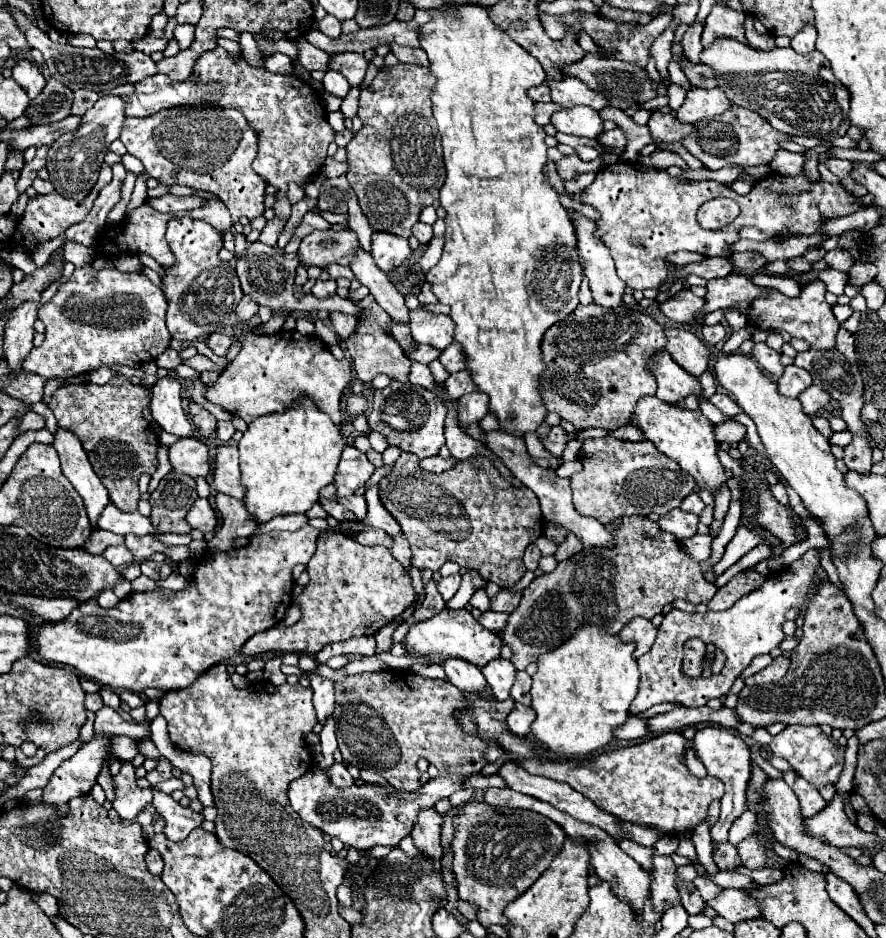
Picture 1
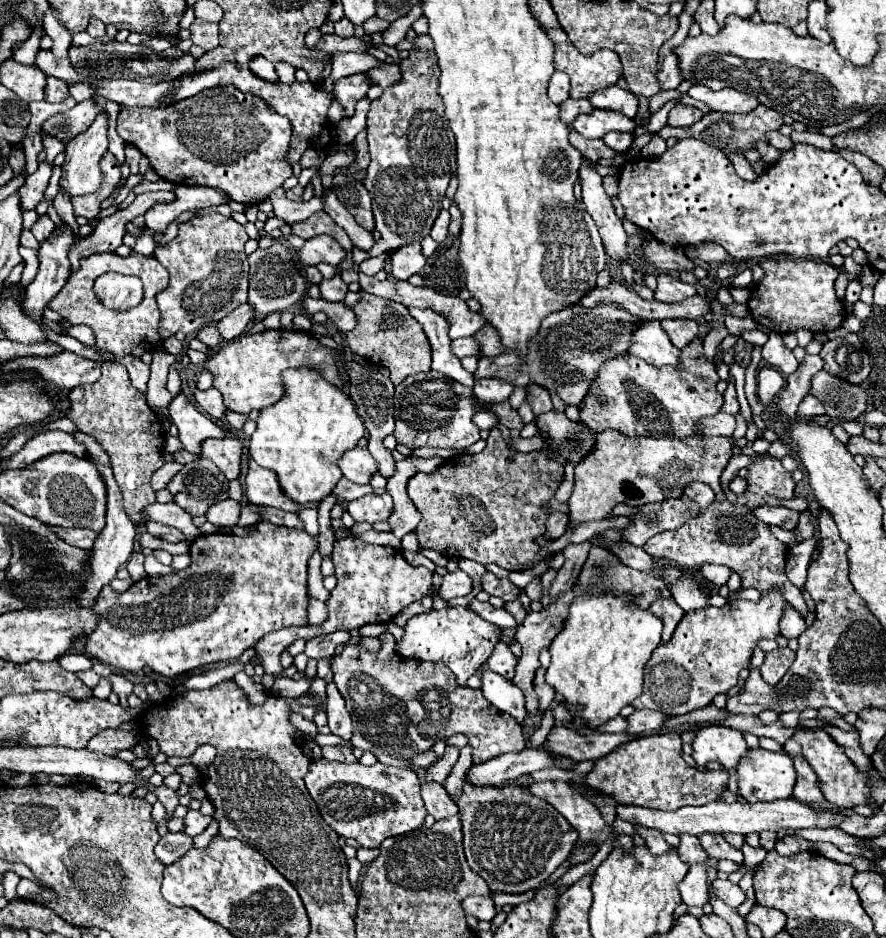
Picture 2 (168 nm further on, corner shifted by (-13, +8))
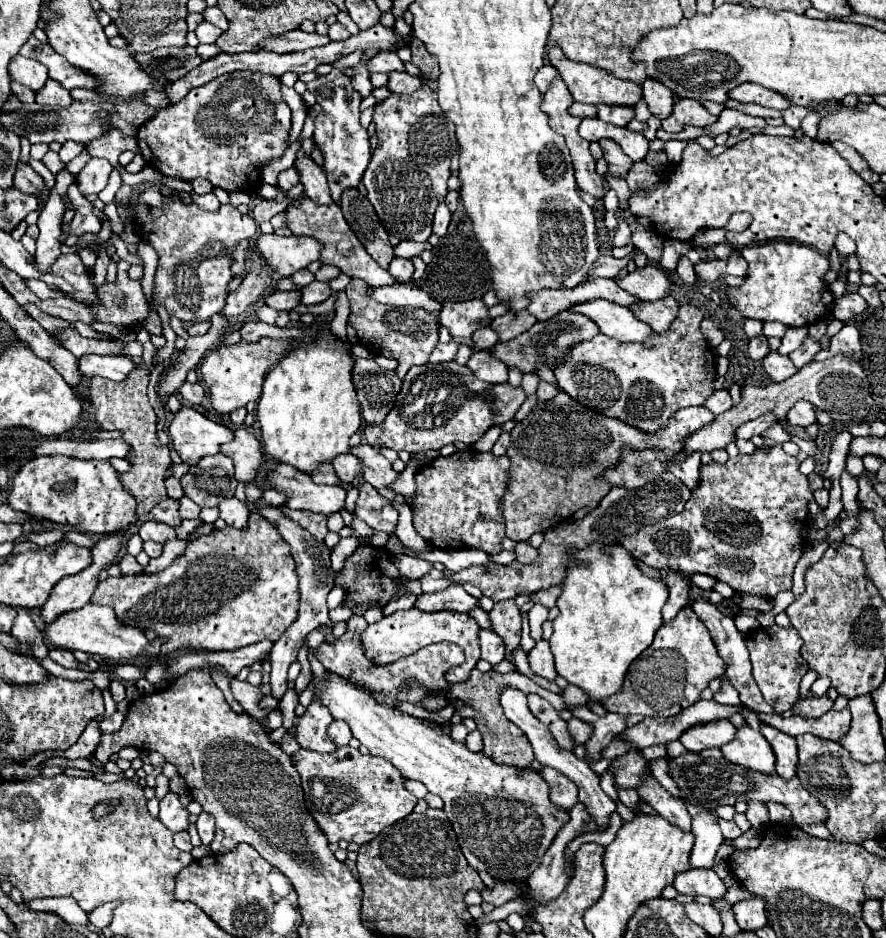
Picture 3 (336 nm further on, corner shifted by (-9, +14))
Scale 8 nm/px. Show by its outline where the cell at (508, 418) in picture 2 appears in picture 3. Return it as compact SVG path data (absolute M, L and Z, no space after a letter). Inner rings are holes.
M457 361L441 365L427 363L409 369L393 411L389 411L381 425L367 425L363 437L365 443L375 449L387 447L397 453L441 449L453 443L471 445L479 441L489 427L511 421L525 399L527 395L521 387L513 387L507 381L501 385L479 381L467 365L459 365Z

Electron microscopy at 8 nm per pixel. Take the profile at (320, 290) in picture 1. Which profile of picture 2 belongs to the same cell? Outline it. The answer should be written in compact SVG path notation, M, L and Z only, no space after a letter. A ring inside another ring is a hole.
M341 275L323 279L319 289L321 289L321 299L325 299L325 301L343 301L347 295L347 285L341 279Z

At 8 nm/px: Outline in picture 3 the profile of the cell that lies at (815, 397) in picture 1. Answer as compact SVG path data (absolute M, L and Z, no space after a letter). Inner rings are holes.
M797 401L793 405L793 409L789 409L787 417L785 417L785 423L787 425L793 425L793 427L809 427L811 423L815 423L815 407L809 403L809 401Z

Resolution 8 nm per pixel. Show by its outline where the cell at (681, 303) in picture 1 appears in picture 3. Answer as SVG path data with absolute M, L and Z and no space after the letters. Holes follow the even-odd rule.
M655 265L637 267L625 277L615 277L617 285L641 301L657 301L669 293L671 277Z

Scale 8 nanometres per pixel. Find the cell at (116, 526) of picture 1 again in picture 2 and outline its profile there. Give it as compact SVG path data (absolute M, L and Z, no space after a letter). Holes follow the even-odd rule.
M151 503L149 507L143 507L141 517L143 519L137 525L143 525L147 521L159 521L179 529L187 537L187 541L195 541L201 535L201 531L193 525L193 519L177 503Z

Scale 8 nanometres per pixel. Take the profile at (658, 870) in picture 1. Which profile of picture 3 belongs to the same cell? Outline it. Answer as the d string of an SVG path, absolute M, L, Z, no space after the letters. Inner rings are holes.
M617 789L619 791L619 799L631 809L631 811L635 811L635 813L639 813L637 811L637 803L639 803L639 795L637 793L633 793L633 789Z

